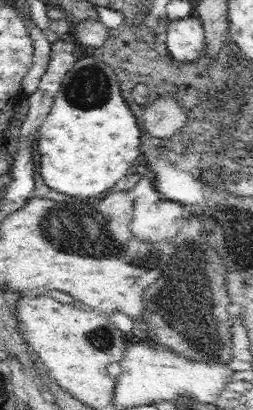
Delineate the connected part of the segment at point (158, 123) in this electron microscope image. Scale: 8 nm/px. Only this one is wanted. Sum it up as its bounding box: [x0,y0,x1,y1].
[143,95,187,138]

